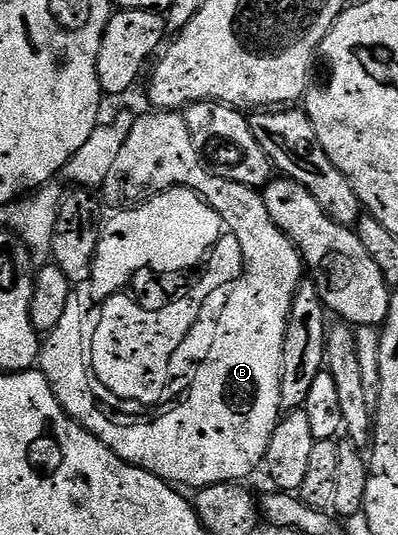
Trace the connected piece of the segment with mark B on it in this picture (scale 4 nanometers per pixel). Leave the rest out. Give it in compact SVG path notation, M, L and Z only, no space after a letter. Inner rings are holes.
M149 110L146 116L139 117L134 124L133 116L129 112L117 112L109 121L107 120L98 123L91 138L83 142L82 148L75 150L75 154L65 167L64 179L69 179L70 185L80 186L86 190L97 190L105 180L104 203L119 204L115 206L141 202L146 199L147 194L165 192L169 188L189 188L197 192L221 215L224 227L234 234L232 238L223 240L215 250L215 253L219 254L215 266L221 266L221 278L227 280L229 274L229 278L235 282L234 305L231 306L231 314L226 314L225 320L221 320L221 331L217 332L217 342L213 344L213 356L209 356L209 364L205 364L205 368L201 368L201 376L197 376L197 388L193 388L193 401L185 404L181 412L173 412L173 416L165 416L165 420L157 421L156 424L144 425L140 429L110 423L106 409L90 400L88 391L92 384L87 359L91 355L87 344L89 324L72 311L63 314L63 322L59 322L59 326L55 326L55 330L44 337L39 356L43 364L45 360L43 365L45 377L67 415L82 424L91 434L95 434L116 456L123 458L128 464L139 466L174 486L190 484L193 490L200 490L212 484L244 481L246 479L244 476L249 476L256 468L262 467L271 442L271 434L275 434L277 421L283 415L281 407L283 342L293 299L303 279L301 253L298 252L296 244L285 235L285 231L275 226L265 205L265 197L258 189L243 186L239 182L231 182L216 171L208 167L205 169L201 165L202 153L197 151L197 144L191 142L187 122L180 111Z

